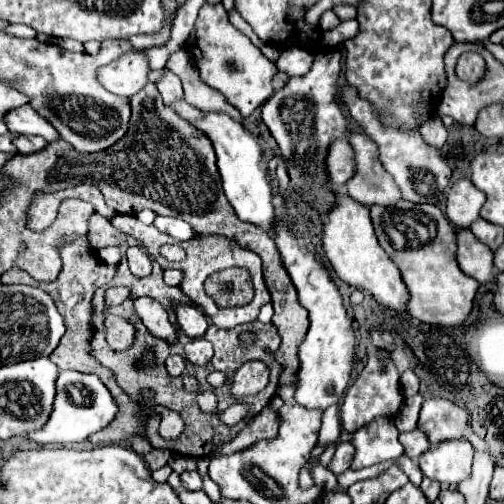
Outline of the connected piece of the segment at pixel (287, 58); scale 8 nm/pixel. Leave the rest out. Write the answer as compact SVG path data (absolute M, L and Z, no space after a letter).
M289 46L281 52L279 60L275 62L275 66L285 72L287 76L303 76L309 72L313 64L313 54L311 52L305 52L301 48L295 48L295 46Z

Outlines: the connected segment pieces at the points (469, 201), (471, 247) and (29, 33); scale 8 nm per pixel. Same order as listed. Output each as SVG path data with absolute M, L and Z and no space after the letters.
M459 178L447 194L447 218L457 228L469 228L479 218L479 210L485 204L485 194L475 188L469 178Z
M471 230L457 232L457 262L459 268L479 284L489 284L495 280L493 250L483 246L483 242L479 242Z
M10 24L7 28L3 29L3 32L21 38L35 38L37 35L33 28L24 24Z

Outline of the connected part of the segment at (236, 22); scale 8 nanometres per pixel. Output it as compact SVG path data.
M235 8L229 12L229 20L231 24L233 24L238 30L245 33L247 37L255 44L257 47L261 48L263 46L263 42L259 40L257 35L253 32L251 26L242 18Z

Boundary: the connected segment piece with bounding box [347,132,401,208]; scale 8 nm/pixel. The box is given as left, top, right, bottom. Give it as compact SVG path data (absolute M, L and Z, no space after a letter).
M349 132L349 142L355 148L357 172L351 182L347 182L347 194L367 208L391 206L399 202L399 188L383 170L375 142L371 142L371 138L363 136L361 132Z

